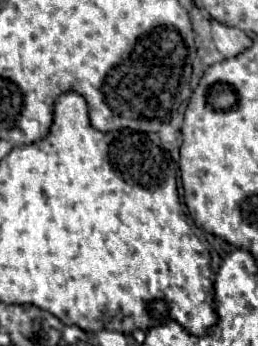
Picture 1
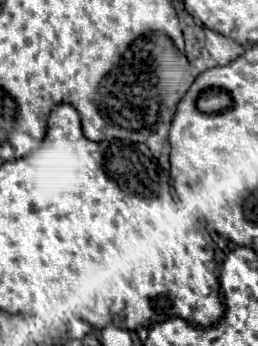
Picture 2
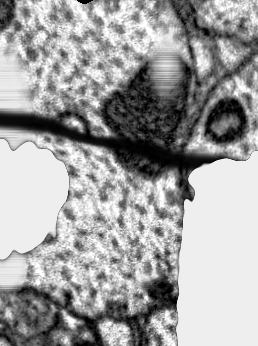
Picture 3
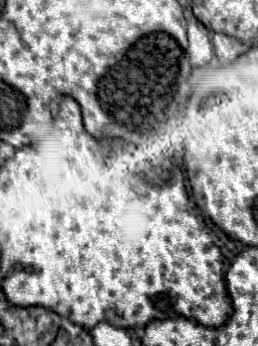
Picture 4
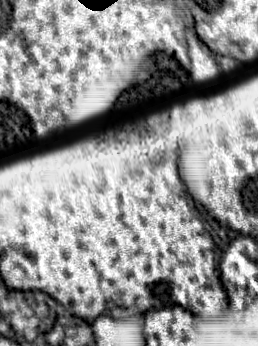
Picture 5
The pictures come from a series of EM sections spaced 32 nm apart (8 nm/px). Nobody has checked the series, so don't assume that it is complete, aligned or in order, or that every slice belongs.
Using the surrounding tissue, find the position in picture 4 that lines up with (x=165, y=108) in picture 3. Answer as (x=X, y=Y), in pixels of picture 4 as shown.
(x=160, y=79)

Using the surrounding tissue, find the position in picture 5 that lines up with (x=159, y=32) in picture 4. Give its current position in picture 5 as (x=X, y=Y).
(x=160, y=49)

